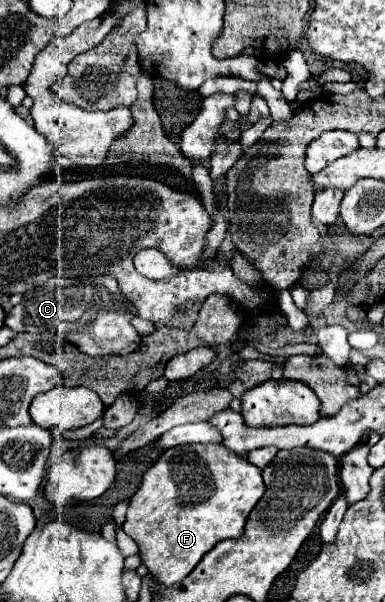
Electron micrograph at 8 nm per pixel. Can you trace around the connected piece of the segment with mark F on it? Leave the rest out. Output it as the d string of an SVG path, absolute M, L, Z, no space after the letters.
M184 444L168 448L156 464L144 474L142 486L130 498L124 532L138 544L142 564L164 586L182 582L218 542L226 538L238 538L244 532L248 514L264 494L264 482L260 470L246 458L230 452L220 444Z

